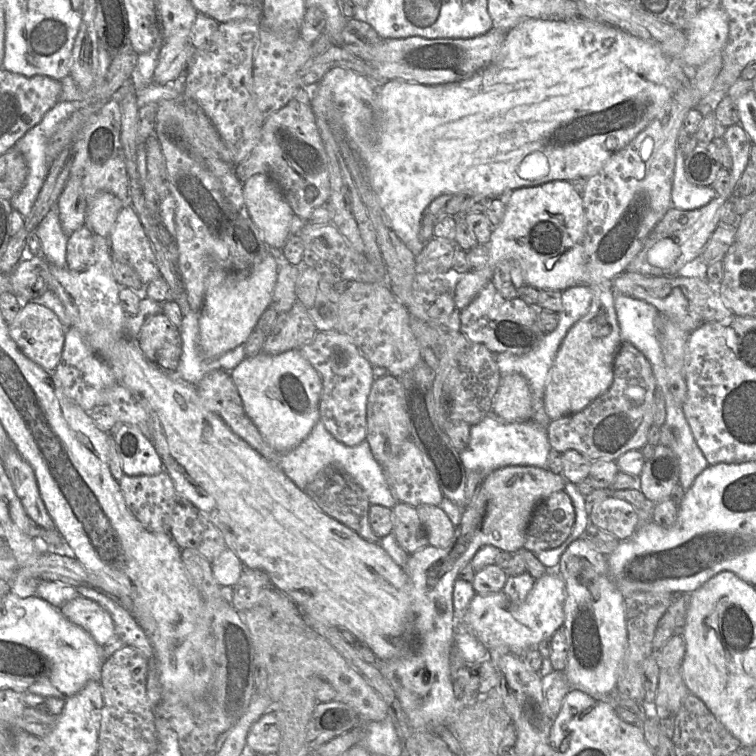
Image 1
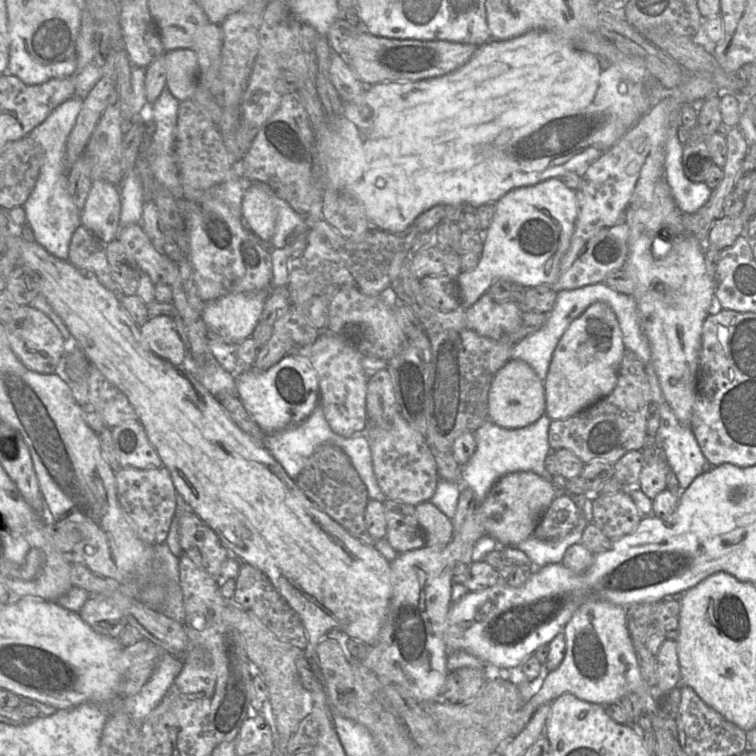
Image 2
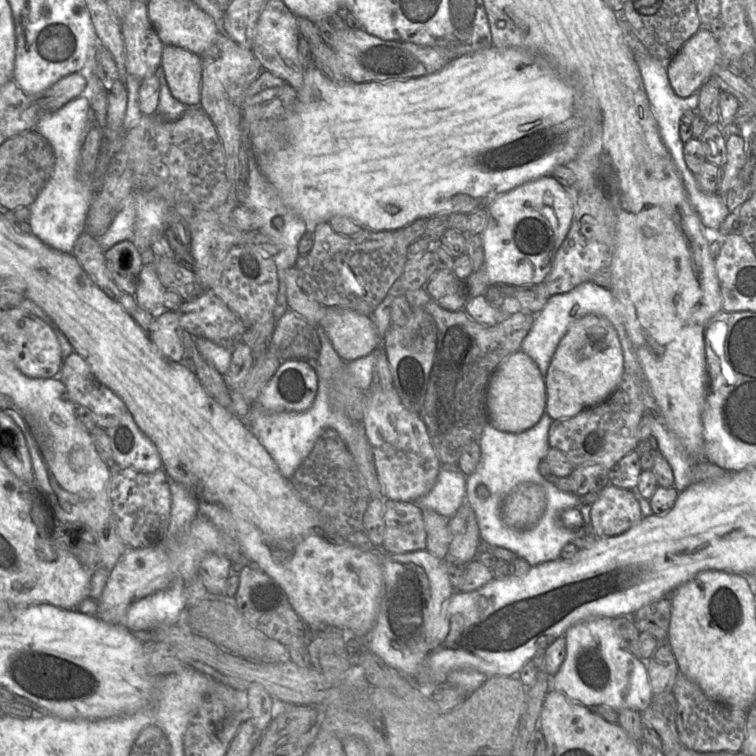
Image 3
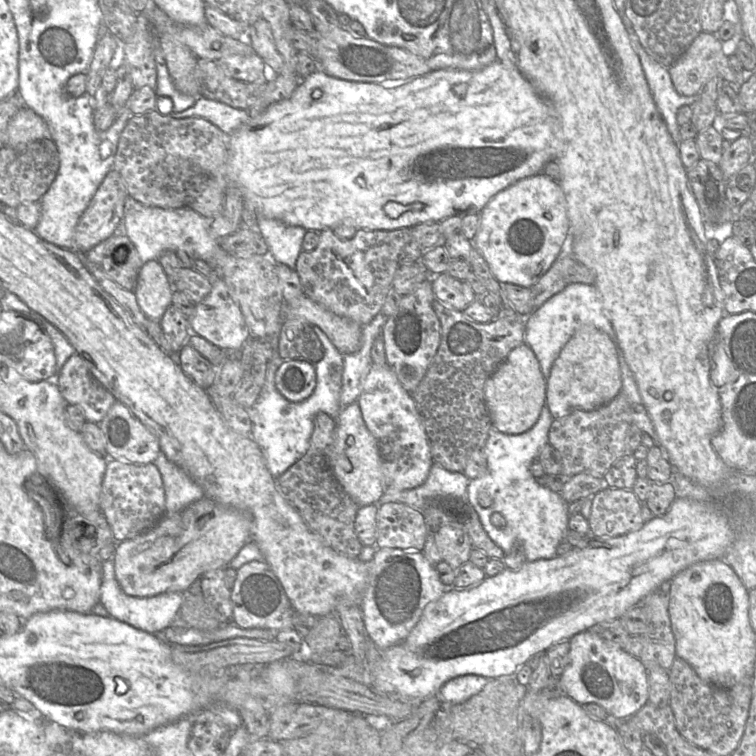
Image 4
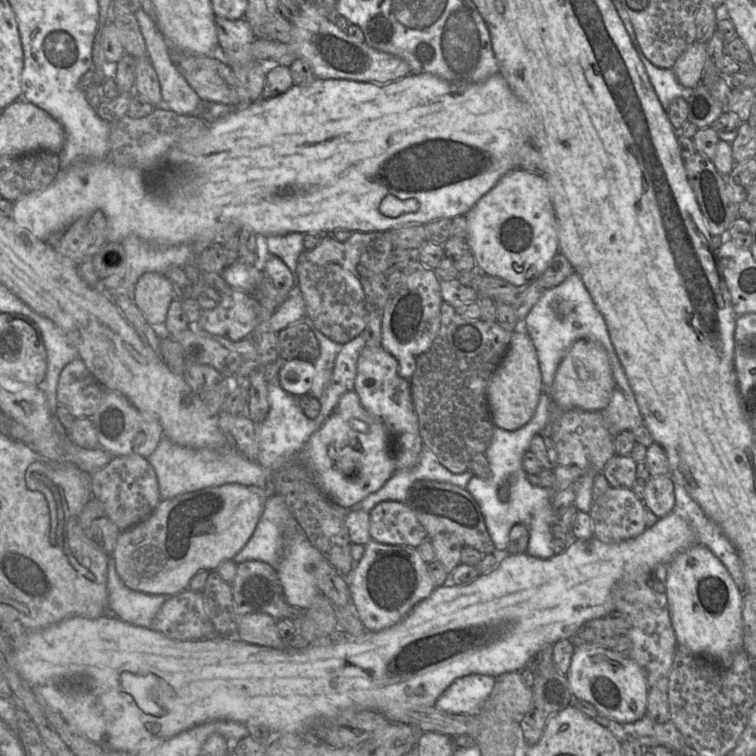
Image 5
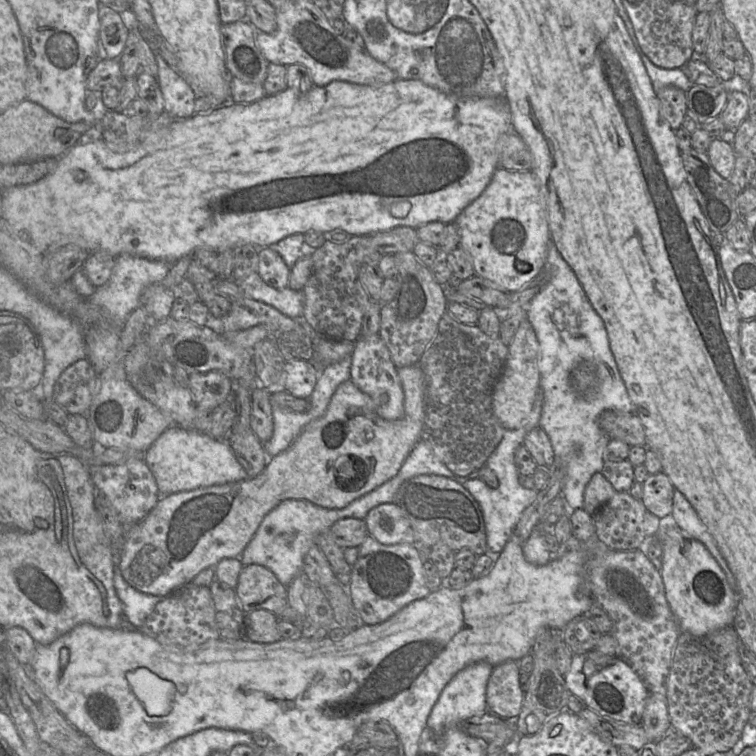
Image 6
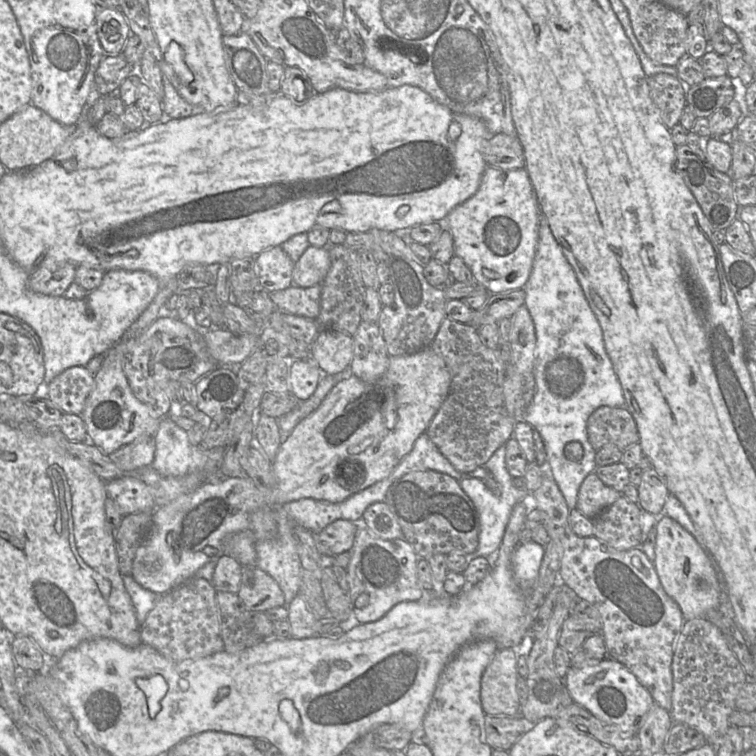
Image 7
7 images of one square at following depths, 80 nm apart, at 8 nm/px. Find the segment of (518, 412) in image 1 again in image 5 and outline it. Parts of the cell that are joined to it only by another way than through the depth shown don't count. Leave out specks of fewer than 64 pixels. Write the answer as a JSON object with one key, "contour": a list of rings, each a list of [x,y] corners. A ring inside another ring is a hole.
{"contour":[[[519,328],[514,331],[508,350],[488,384],[487,397],[494,425],[506,431],[525,426],[533,417],[542,392],[543,383],[535,346],[530,336]]]}

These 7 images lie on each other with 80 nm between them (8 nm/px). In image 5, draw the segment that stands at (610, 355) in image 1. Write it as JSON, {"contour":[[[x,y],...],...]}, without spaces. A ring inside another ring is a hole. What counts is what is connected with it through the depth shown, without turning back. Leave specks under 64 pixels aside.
{"contour":[[[580,339],[570,347],[560,362],[548,394],[553,406],[559,411],[602,411],[610,403],[613,390],[614,380],[605,349],[597,342]]]}

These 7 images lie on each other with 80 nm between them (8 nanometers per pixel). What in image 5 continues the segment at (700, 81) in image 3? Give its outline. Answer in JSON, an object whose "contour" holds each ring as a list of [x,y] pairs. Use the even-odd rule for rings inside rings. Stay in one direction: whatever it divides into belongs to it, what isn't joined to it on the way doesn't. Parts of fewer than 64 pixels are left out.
{"contour":[[[695,41],[677,59],[672,67],[677,81],[684,87],[696,88],[702,77],[707,57],[707,44]]]}

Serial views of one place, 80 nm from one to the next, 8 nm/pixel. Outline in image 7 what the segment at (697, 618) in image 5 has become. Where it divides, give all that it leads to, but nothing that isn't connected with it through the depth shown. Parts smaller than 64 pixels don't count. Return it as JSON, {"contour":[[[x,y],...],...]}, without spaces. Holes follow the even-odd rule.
{"contour":[[[664,514],[657,515],[657,517],[658,521],[655,525],[655,559],[653,565],[660,583],[665,593],[677,603],[686,620],[703,618],[708,610],[718,607],[721,601],[722,591],[712,562],[697,540],[679,523]]]}

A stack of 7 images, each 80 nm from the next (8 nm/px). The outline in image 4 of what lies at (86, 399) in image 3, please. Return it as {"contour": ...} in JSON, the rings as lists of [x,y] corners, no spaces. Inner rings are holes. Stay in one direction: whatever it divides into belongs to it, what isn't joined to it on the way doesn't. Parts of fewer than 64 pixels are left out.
{"contour":[[[74,353],[57,376],[57,385],[67,404],[78,405],[87,421],[99,423],[116,398],[91,374],[83,357]]]}

